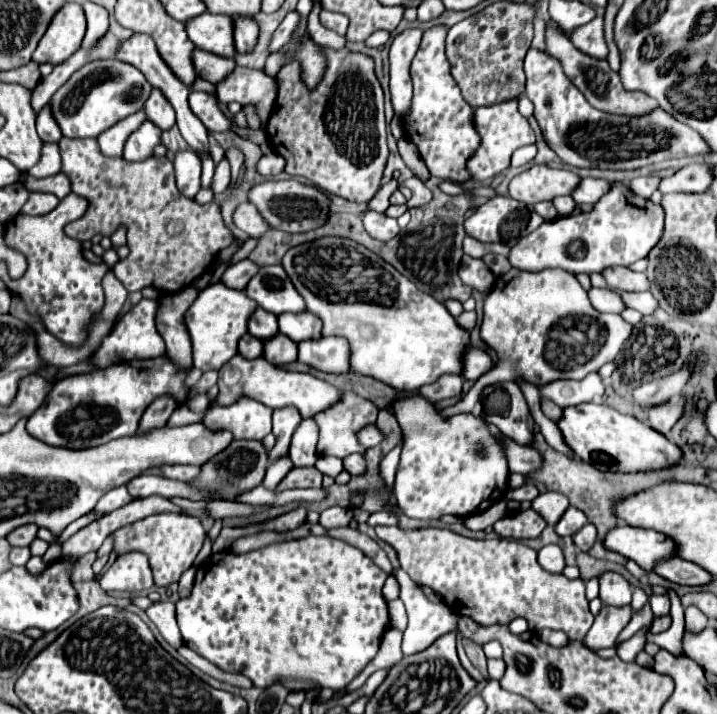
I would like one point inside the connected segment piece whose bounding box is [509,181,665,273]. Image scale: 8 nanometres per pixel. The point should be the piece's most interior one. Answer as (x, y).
(622, 227)

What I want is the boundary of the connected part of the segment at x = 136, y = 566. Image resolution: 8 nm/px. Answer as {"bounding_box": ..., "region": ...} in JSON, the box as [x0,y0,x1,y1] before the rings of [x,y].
{"bounding_box":[99,553,153,593],"region":[[[141,553],[119,555],[99,579],[103,591],[127,591],[137,593],[153,587],[153,575],[149,561]]]}

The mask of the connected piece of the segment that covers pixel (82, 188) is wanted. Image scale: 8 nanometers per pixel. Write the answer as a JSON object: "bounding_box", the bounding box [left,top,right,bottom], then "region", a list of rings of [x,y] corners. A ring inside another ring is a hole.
{"bounding_box":[57,137,233,293],"region":[[[63,137],[57,145],[63,157],[63,171],[71,177],[71,191],[89,199],[89,211],[81,219],[65,225],[65,233],[69,237],[93,237],[93,233],[109,237],[119,227],[125,227],[127,247],[131,249],[131,253],[127,259],[121,259],[113,267],[113,273],[125,285],[127,291],[141,291],[143,287],[155,287],[165,293],[177,293],[181,291],[183,285],[195,283],[205,271],[209,271],[219,251],[233,241],[231,231],[225,227],[221,219],[221,211],[217,203],[199,205],[193,199],[185,199],[177,191],[173,163],[167,157],[149,157],[139,163],[127,163],[125,159],[105,159],[95,139]],[[171,221],[175,221],[179,229],[175,229],[175,233],[169,235],[167,225]]]}

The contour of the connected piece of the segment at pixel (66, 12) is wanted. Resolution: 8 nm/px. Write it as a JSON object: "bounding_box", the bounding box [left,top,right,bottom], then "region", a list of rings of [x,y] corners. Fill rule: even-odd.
{"bounding_box":[33,3,85,65],"region":[[[65,3],[61,11],[53,17],[49,31],[39,41],[33,61],[59,65],[67,61],[79,47],[85,35],[85,13],[77,3]]]}

